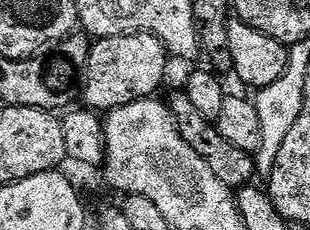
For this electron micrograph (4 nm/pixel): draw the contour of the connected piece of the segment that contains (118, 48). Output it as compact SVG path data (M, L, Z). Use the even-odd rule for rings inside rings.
M139 31L136 35L119 35L96 39L88 58L86 78L82 83L82 103L97 113L107 113L139 99L150 99L164 83L170 56L158 37Z

